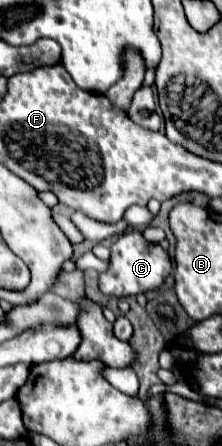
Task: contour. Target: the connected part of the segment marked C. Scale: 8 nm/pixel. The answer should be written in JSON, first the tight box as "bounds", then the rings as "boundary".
{"bounds":[99,231,173,297],"boundary":[[[125,231],[113,245],[111,245],[111,265],[105,273],[99,275],[99,287],[105,295],[125,297],[125,295],[139,295],[153,289],[159,289],[173,269],[169,253],[159,243],[149,243],[141,231]]]}

